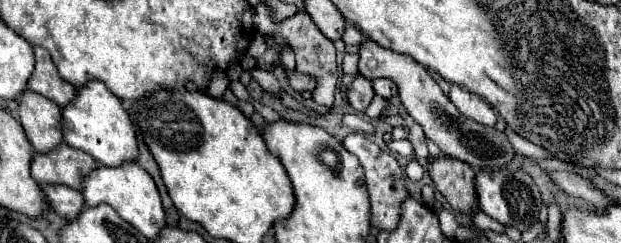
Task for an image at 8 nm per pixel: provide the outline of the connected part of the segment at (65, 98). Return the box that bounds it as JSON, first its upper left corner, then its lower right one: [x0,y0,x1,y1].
[28,47,76,107]

